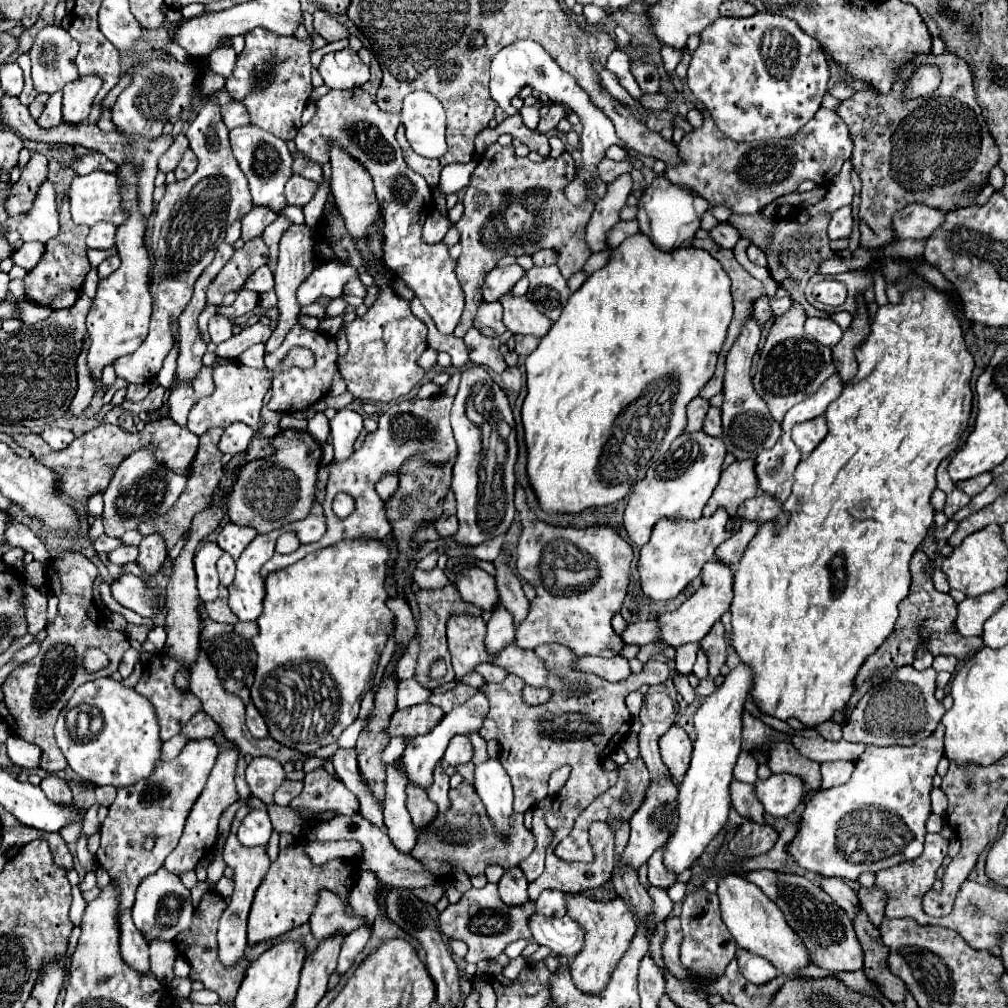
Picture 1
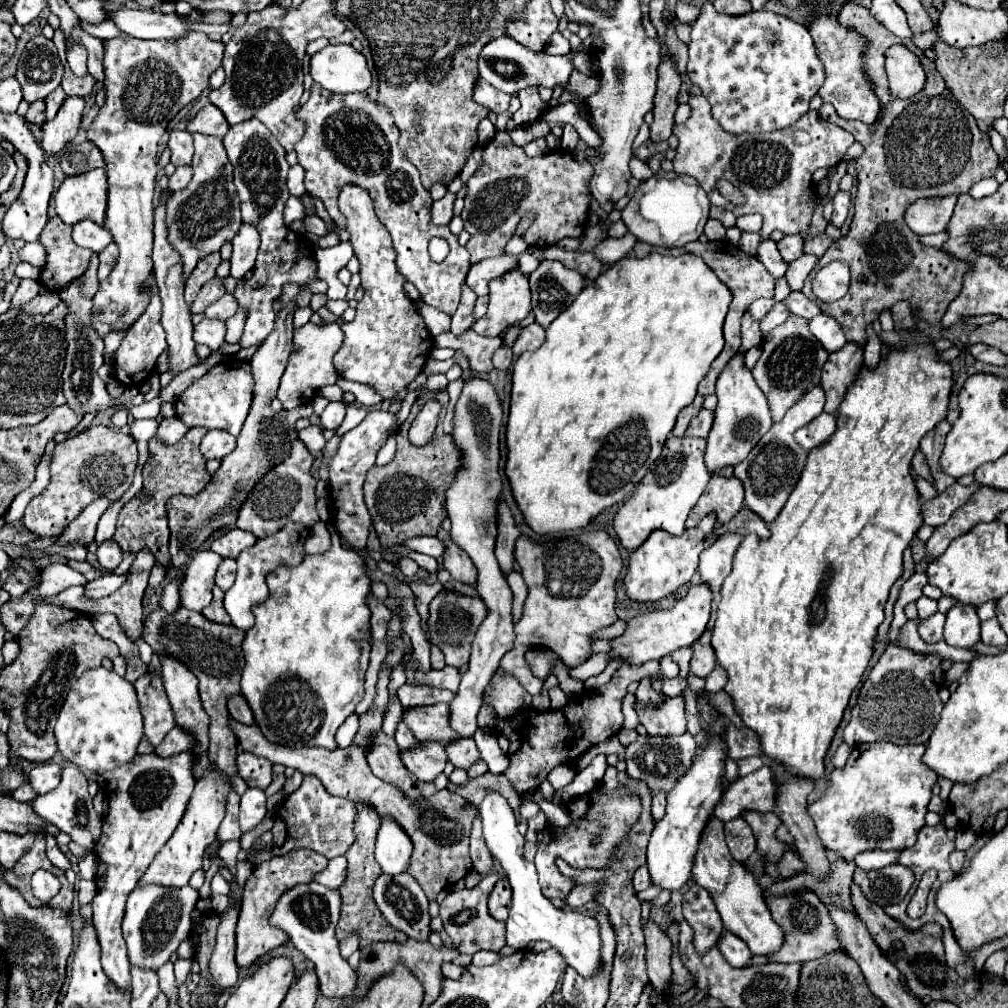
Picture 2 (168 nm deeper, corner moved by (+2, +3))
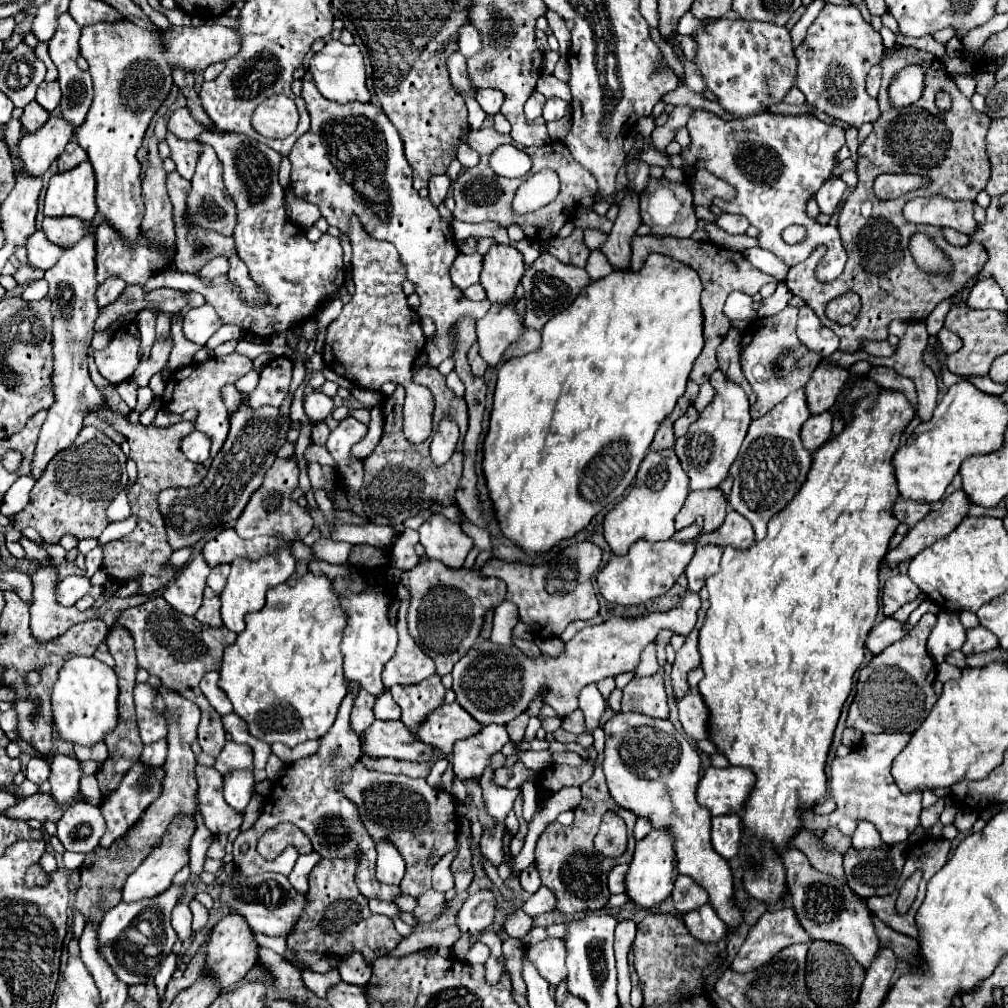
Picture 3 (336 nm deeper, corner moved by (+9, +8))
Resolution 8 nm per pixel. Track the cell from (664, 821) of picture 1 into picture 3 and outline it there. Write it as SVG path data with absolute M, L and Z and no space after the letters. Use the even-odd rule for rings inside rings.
M540 887L540 891L536 891L528 901L524 901L522 909L530 915L530 917L536 917L540 913L546 913L546 911L552 911L556 905L556 897L550 889L546 887Z

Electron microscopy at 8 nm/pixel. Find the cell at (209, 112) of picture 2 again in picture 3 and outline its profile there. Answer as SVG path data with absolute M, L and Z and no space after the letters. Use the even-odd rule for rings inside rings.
M184 107L184 109L176 109L172 113L172 117L168 119L168 125L166 125L168 133L174 133L178 139L184 139L184 141L192 141L198 137L198 133L204 133L206 129L196 123L190 115L190 111Z

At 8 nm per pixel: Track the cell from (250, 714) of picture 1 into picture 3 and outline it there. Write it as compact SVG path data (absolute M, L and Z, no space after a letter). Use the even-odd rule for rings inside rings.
M210 671L202 677L200 681L200 689L204 693L204 697L210 701L210 705L220 713L220 715L228 715L232 713L230 701L226 699L226 693L216 685L218 683L218 671Z

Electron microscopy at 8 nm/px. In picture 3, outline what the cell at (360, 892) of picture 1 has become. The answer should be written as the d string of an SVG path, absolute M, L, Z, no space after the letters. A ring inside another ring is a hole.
M330 957L328 961L330 961L330 965L332 965L332 969L330 969L328 973L314 973L314 971L310 971L310 969L302 971L304 985L306 985L316 997L320 997L320 999L326 999L326 991L340 981L340 975L338 975L338 963L340 963L340 959L338 959L338 957Z

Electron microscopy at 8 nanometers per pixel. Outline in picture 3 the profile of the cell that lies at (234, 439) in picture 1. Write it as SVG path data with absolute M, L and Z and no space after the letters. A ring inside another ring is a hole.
M192 431L180 441L180 451L188 461L204 463L210 457L210 439L206 439L206 435L202 435L200 431Z

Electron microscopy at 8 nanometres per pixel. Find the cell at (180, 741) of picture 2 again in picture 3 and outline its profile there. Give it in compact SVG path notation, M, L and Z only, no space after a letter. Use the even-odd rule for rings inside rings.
M158 741L158 743L152 743L152 745L146 745L142 755L140 755L140 761L148 767L162 767L166 759L166 741Z

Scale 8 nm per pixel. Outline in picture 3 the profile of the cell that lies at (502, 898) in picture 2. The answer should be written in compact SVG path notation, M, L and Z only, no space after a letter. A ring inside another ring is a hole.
M476 891L470 895L462 909L456 915L458 929L462 933L474 935L486 931L494 921L494 893L492 891Z

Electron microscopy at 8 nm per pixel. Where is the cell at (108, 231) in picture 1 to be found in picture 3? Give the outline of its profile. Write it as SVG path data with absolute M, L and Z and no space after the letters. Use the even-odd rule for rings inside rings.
M44 217L42 231L44 235L58 247L72 247L78 239L82 239L82 219L66 219L66 217Z

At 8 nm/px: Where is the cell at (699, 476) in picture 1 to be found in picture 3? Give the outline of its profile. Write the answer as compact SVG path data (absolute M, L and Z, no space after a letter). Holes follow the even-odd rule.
M674 449L666 451L650 451L640 463L638 475L630 493L606 515L604 519L604 539L610 545L614 555L626 555L630 545L638 539L644 541L668 541L674 535L674 517L684 505L688 495L688 479L682 471Z

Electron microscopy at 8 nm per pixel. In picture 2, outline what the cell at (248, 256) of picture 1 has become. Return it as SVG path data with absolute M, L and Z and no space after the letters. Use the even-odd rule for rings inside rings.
M215 276L213 280L209 280L209 282L207 282L207 284L201 288L201 292L199 292L197 300L195 300L195 302L193 302L193 306L191 306L191 312L193 312L193 314L205 312L205 308L207 308L209 304L217 302L217 300L219 300L223 294L225 294L223 278Z

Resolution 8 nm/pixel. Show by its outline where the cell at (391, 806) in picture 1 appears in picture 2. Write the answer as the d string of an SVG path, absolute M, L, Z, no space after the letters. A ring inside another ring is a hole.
M385 816L377 836L375 858L385 874L401 874L407 870L409 856L411 856L411 838L405 830L391 818Z

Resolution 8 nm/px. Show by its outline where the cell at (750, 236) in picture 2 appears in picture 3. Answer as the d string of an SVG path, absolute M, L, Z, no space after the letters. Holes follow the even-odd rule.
M722 213L718 219L716 219L716 225L730 233L730 235L738 235L738 233L746 233L748 229L748 219L742 217L742 215L730 215L730 213Z

